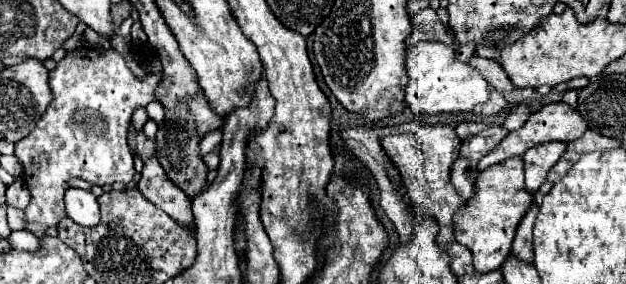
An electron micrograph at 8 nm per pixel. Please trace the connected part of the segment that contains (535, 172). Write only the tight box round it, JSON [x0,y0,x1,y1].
[525,143,567,195]

